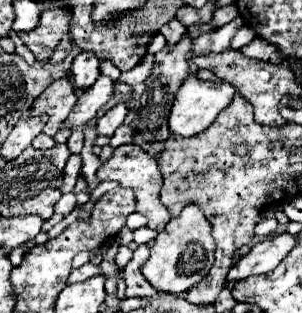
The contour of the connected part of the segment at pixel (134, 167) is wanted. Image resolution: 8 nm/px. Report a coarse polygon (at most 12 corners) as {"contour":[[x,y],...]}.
{"contour":[[140,146],[116,148],[98,180],[136,192],[136,212],[148,228],[170,220],[160,202],[162,174]]}

